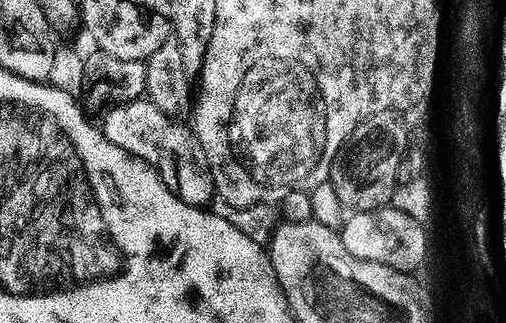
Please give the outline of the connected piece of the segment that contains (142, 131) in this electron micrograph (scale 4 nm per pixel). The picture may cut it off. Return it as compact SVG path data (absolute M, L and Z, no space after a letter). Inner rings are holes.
M145 97L131 98L111 106L114 107L107 112L106 126L104 125L106 138L112 140L112 144L124 148L132 156L149 162L158 171L163 184L172 191L175 198L184 200L184 204L189 206L209 207L210 198L215 197L214 184L210 181L203 163L196 157L196 143L191 131L174 122L178 120L173 117L160 113L156 104L147 102Z

